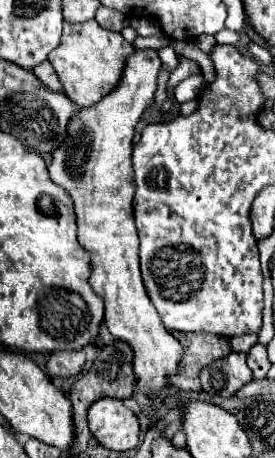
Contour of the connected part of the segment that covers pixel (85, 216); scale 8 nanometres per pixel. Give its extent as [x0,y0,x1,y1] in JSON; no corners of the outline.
[49,49,181,409]

